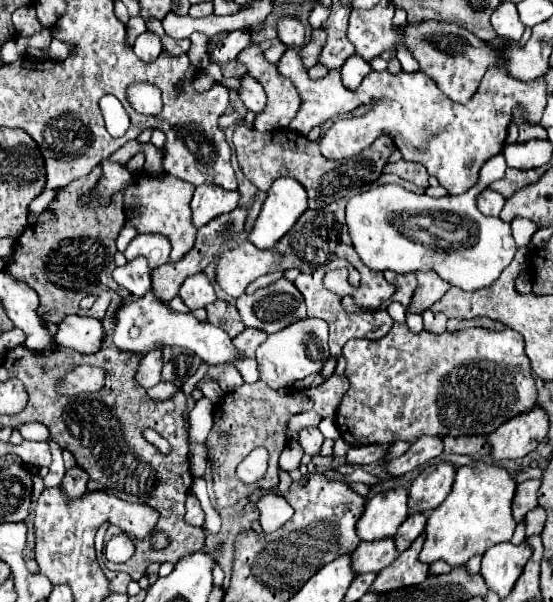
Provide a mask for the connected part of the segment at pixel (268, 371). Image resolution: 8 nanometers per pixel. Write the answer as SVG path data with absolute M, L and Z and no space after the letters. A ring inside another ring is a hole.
M309 317L295 321L293 325L269 335L267 341L261 343L257 349L257 365L261 381L265 381L271 389L281 389L281 387L291 387L295 381L305 379L311 373L319 373L325 361L331 357L327 335L329 335L327 323Z

